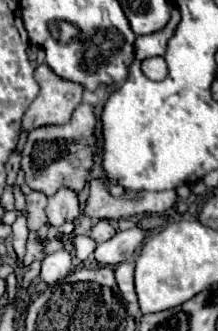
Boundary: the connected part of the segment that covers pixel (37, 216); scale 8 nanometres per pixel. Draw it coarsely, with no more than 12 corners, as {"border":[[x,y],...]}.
{"border":[[43,193],[27,195],[29,231],[39,231],[47,223]]}

